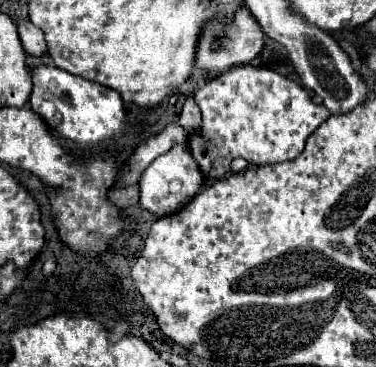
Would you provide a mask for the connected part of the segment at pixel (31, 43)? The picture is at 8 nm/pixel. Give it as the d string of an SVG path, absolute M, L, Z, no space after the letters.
M20 19L16 25L18 25L18 35L20 35L24 51L28 51L30 55L36 55L36 57L44 55L46 53L46 41L42 35L42 29L32 25L28 19Z

